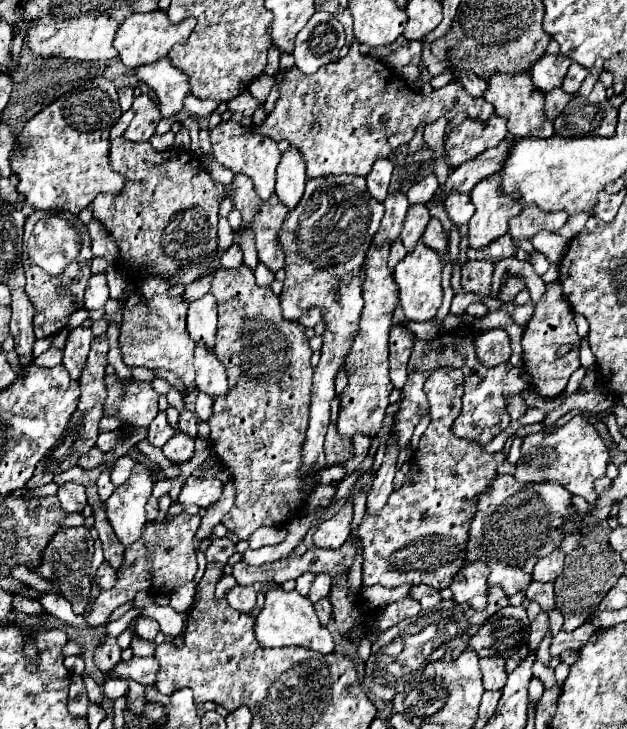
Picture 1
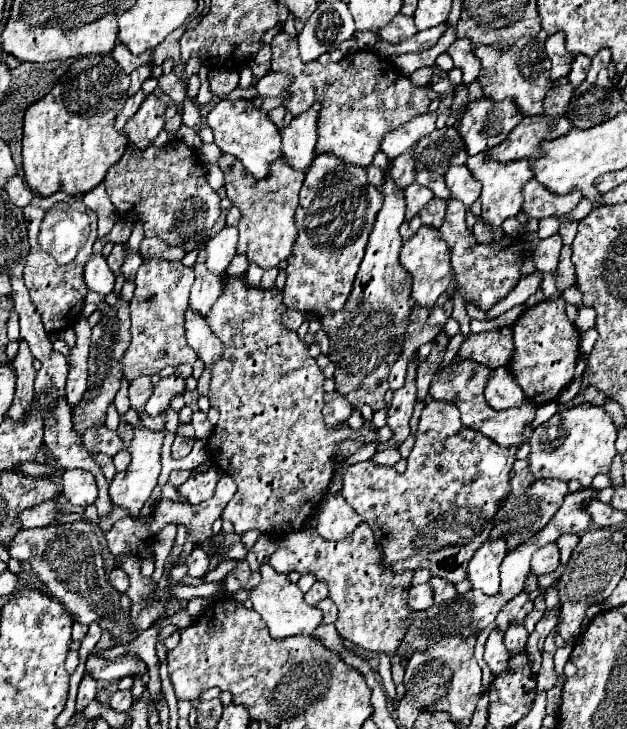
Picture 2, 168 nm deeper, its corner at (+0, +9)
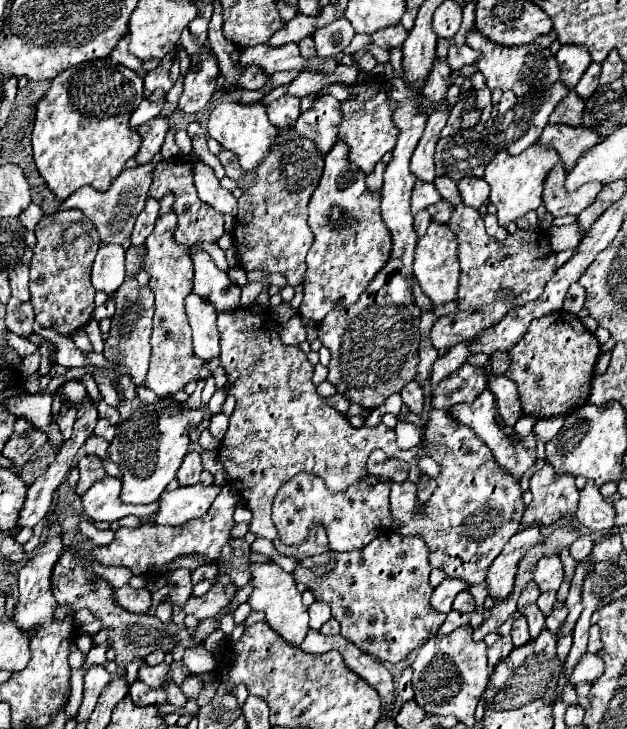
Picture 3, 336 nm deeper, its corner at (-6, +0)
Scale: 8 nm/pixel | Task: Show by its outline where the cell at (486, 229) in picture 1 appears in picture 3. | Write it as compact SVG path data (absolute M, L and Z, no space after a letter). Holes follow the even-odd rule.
M530 146L518 156L498 152L494 160L486 166L484 180L490 184L490 202L498 210L498 224L506 228L512 222L518 222L528 212L536 210L542 204L542 184L550 168L558 162L558 154L546 146Z

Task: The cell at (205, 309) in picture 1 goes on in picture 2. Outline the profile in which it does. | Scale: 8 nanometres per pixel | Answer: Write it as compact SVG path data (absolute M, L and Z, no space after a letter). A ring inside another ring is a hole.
M196 263L194 273L196 273L196 281L190 291L190 307L196 313L206 315L212 309L212 305L216 303L216 299L222 295L224 279L222 279L222 275L208 271L208 267L204 263Z

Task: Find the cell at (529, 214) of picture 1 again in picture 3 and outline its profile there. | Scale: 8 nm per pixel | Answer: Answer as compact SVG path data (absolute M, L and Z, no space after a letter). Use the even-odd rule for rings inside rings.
M558 162L550 170L550 174L544 182L542 202L548 210L548 214L552 214L554 218L566 216L566 214L578 216L586 206L590 206L594 202L594 198L602 190L602 184L584 184L582 188L578 188L574 192L566 192L564 190L564 176L566 176L566 172L562 168L562 162Z

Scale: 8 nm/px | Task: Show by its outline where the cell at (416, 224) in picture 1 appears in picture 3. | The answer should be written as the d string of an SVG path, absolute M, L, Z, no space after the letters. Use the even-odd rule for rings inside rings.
M416 182L414 190L412 190L412 214L416 216L420 210L426 210L428 206L436 204L438 200L442 200L442 196L438 196L438 190L434 188L434 184Z

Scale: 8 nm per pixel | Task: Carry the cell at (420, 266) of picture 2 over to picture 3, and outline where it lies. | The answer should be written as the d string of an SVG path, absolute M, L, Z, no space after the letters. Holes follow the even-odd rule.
M430 224L426 234L418 240L414 250L414 278L420 282L422 292L432 300L434 306L442 306L450 300L456 300L458 294L458 280L460 280L460 266L456 258L456 240L454 232L448 230L446 224Z

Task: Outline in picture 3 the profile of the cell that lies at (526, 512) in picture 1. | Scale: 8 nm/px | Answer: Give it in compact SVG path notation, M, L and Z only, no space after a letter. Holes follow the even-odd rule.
M546 464L530 478L532 502L522 516L522 526L556 526L556 522L574 516L578 506L578 488L572 476L558 476Z

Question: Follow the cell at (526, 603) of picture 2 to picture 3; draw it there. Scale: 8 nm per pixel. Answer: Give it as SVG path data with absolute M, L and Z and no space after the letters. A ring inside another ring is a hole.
M544 592L540 598L538 598L538 608L542 610L542 614L544 616L548 616L550 612L552 612L552 606L554 606L554 602L556 602L556 592Z

